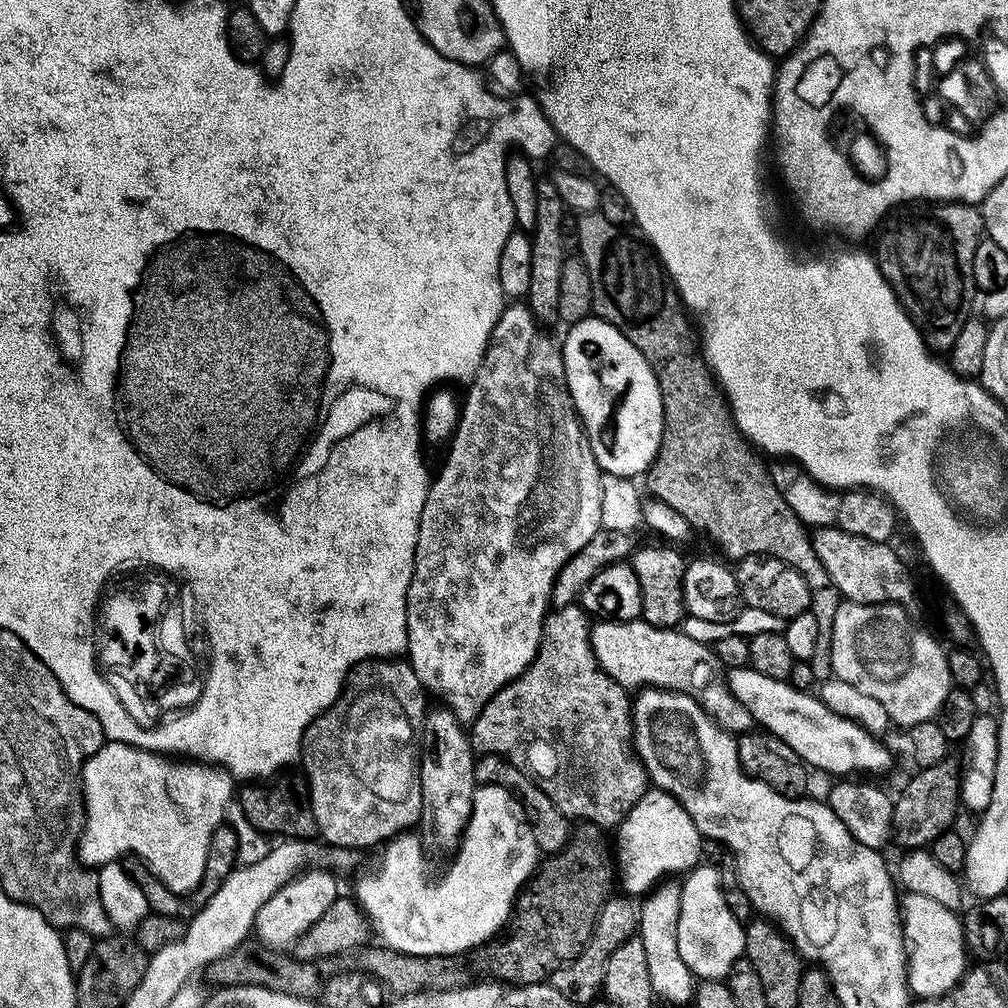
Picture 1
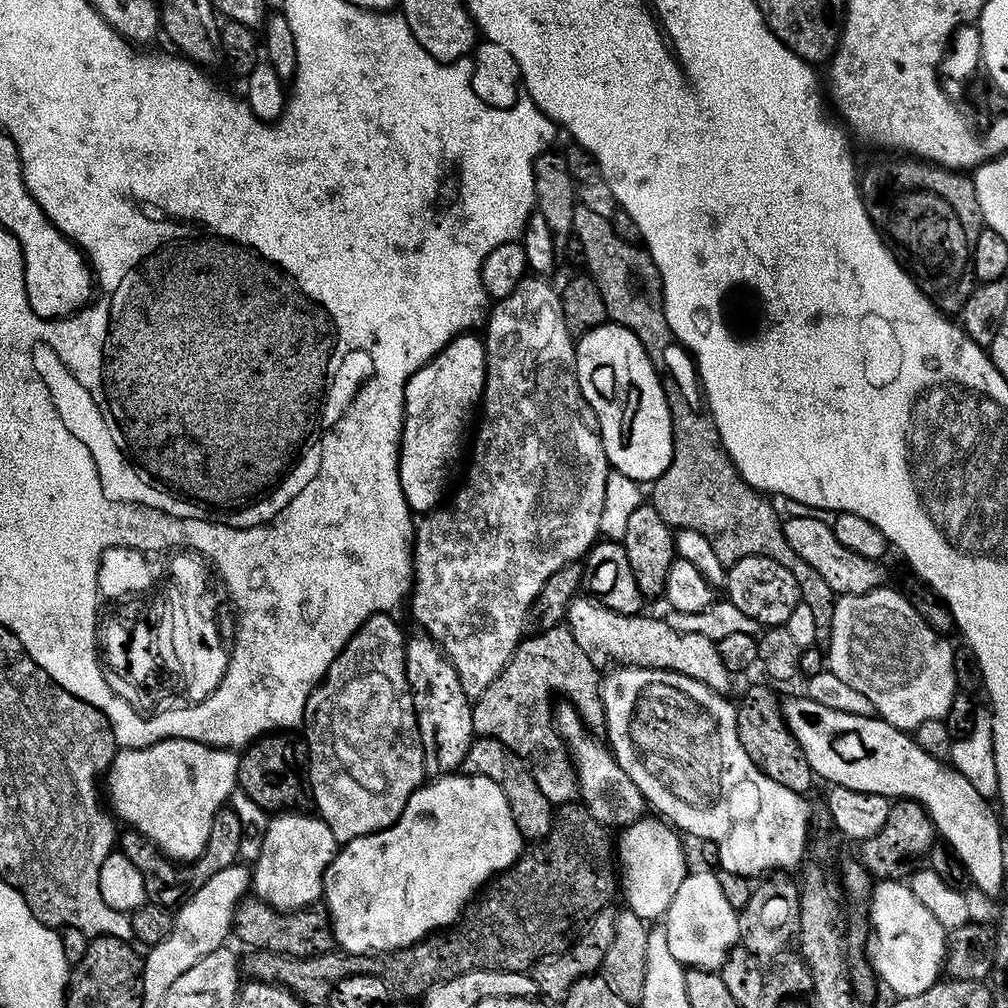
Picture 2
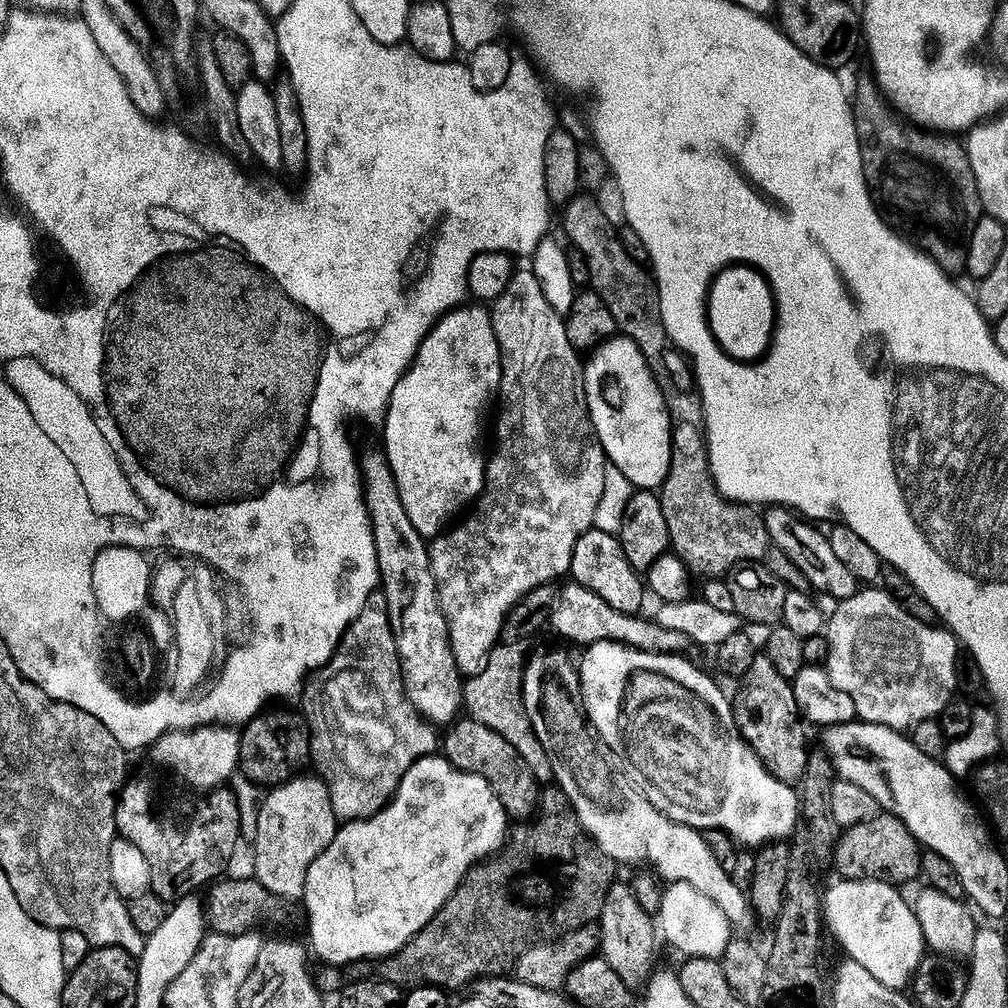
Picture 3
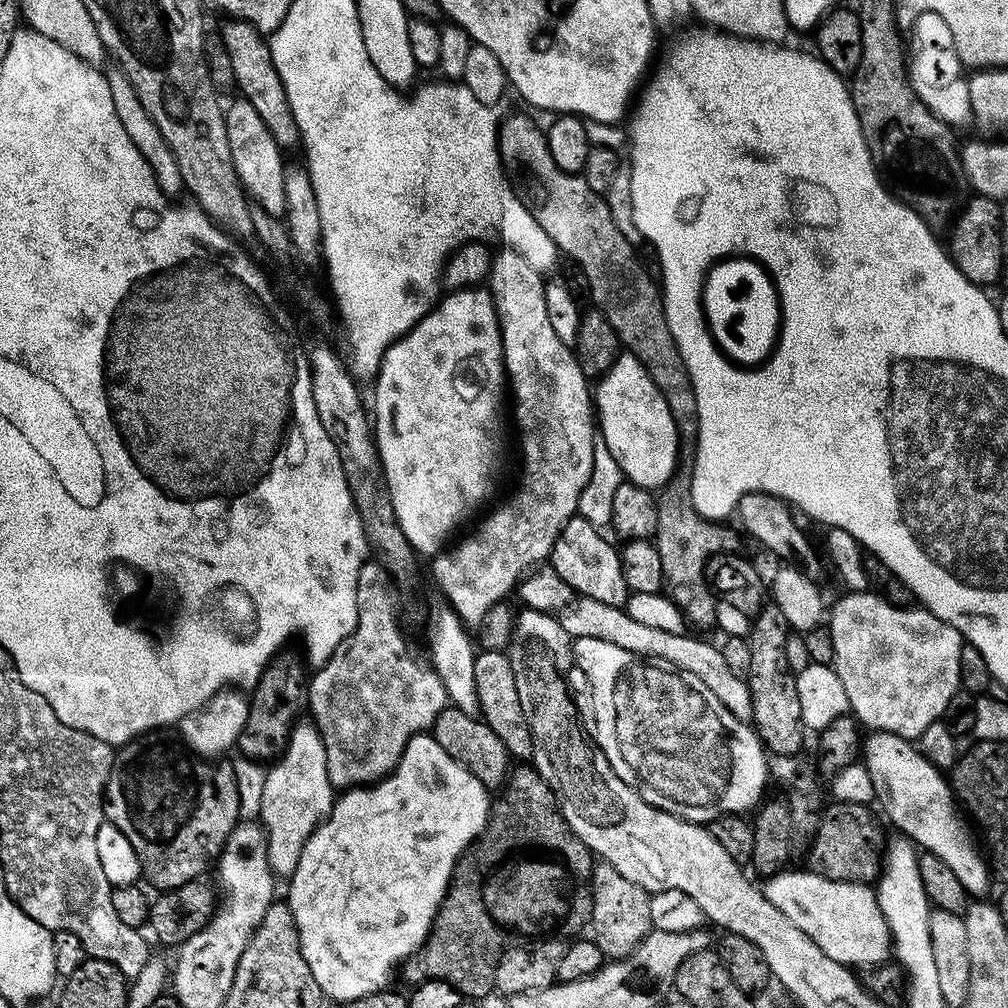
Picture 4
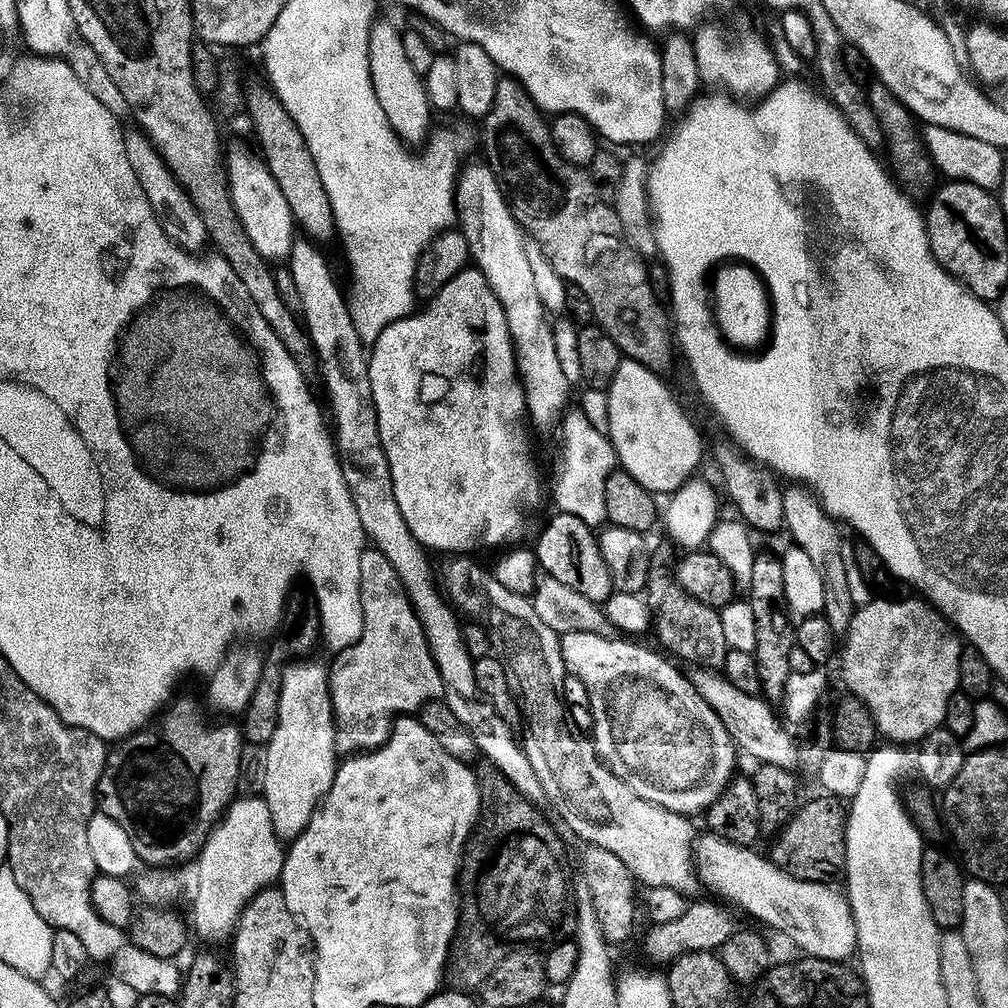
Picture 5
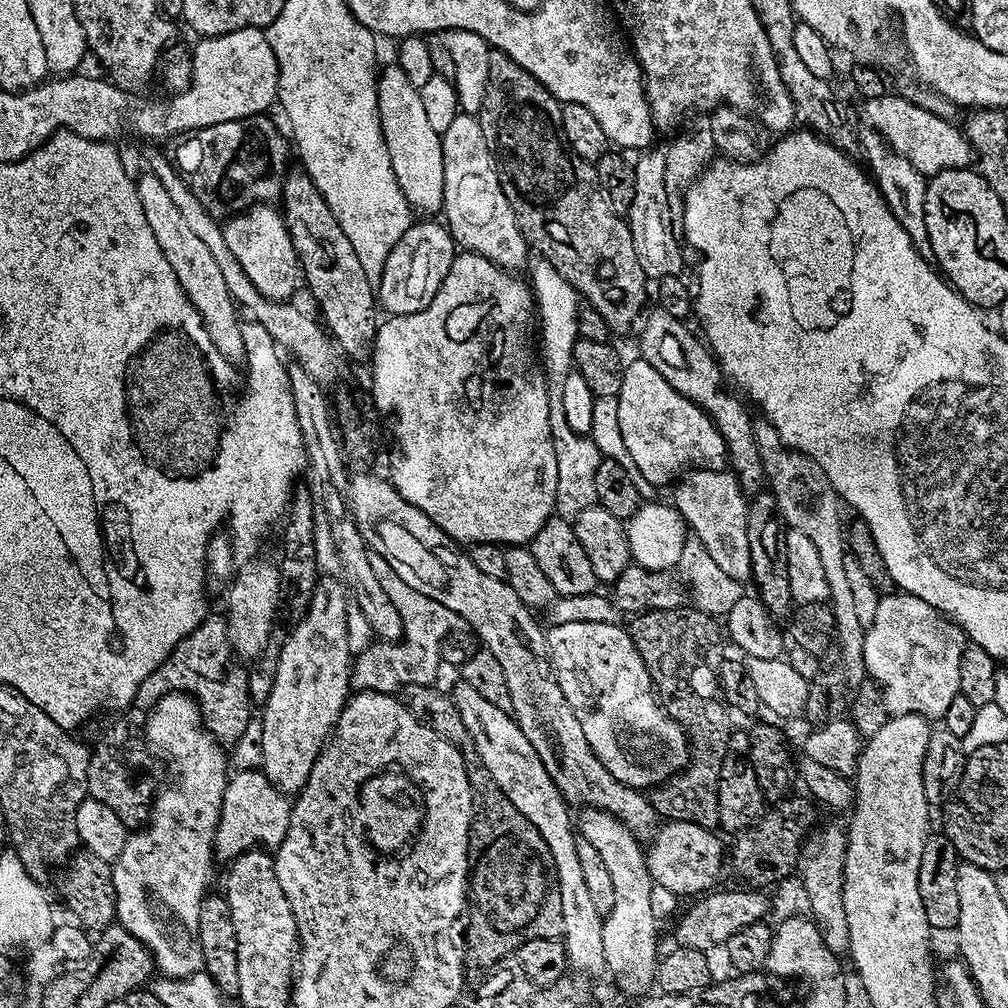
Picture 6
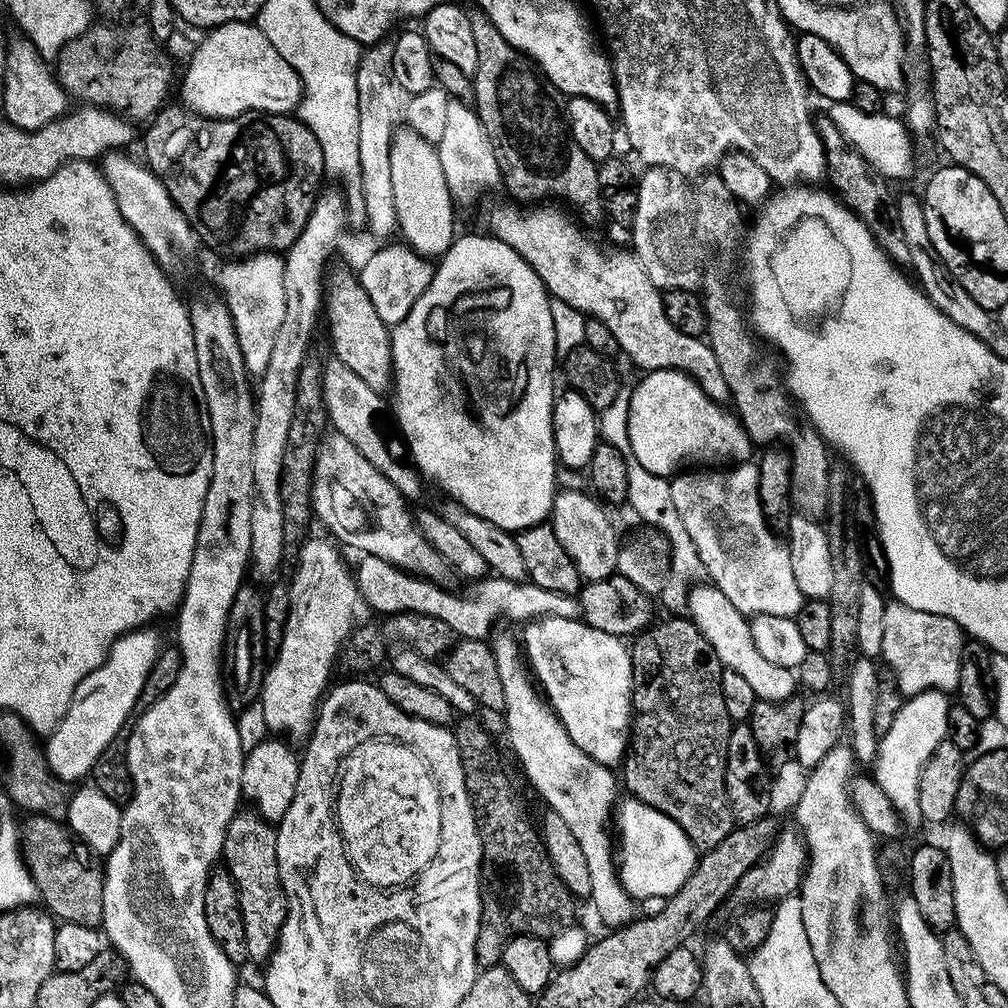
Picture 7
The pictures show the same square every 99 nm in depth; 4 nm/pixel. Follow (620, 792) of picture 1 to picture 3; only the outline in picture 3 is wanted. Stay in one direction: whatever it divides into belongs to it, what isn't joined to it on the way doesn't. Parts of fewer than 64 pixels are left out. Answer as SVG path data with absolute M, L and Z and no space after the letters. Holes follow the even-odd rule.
M497 643L488 656L488 665L478 674L467 677L464 680L463 711L471 719L490 726L530 766L530 770L536 776L537 781L548 782L552 780L552 767L550 758L546 758L546 750L542 750L542 742L538 742L538 734L534 734L534 726L530 724L526 706L524 705L524 678L523 671L526 663L526 652L523 652L520 644Z

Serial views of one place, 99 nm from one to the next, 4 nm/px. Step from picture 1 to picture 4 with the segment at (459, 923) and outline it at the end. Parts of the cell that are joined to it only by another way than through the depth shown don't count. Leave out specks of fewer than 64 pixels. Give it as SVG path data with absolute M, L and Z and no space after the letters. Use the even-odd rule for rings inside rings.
M430 734L412 736L408 739L408 745L404 747L402 758L396 763L391 773L382 780L376 781L371 786L357 786L341 791L335 797L332 805L332 813L327 820L316 827L316 831L310 834L306 846L302 846L302 858L298 858L298 866L294 874L287 881L288 897L286 903L294 914L294 922L298 930L298 938L302 946L302 958L306 958L306 966L310 966L310 974L314 974L314 982L318 982L321 993L332 1000L347 1002L366 998L366 994L385 991L389 987L388 971L396 963L407 961L409 956L415 956L416 951L424 944L424 939L432 931L432 923L436 919L436 912L448 890L452 877L453 866L460 856L468 849L468 845L484 831L488 824L490 811L490 792L484 787L484 783L470 770L466 770Z

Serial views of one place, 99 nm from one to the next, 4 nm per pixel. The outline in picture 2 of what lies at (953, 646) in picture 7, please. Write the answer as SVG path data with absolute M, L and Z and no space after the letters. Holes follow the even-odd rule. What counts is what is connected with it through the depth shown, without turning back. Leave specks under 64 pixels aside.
M889 586L857 596L841 596L834 606L834 622L830 646L826 650L827 671L838 674L842 682L854 686L870 698L875 715L890 726L914 730L922 722L943 720L950 710L952 699L958 695L954 678L953 645L948 645L941 633L935 632L914 610L903 591Z

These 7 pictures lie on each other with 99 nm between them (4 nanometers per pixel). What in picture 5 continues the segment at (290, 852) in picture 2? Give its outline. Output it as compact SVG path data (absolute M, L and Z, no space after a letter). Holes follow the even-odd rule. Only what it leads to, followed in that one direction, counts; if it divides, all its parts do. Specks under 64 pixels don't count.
M297 658L282 674L278 726L266 745L267 767L262 795L270 806L276 835L291 842L310 822L316 807L334 782L338 767L336 719L332 713L332 695L328 689L327 663L313 658Z

